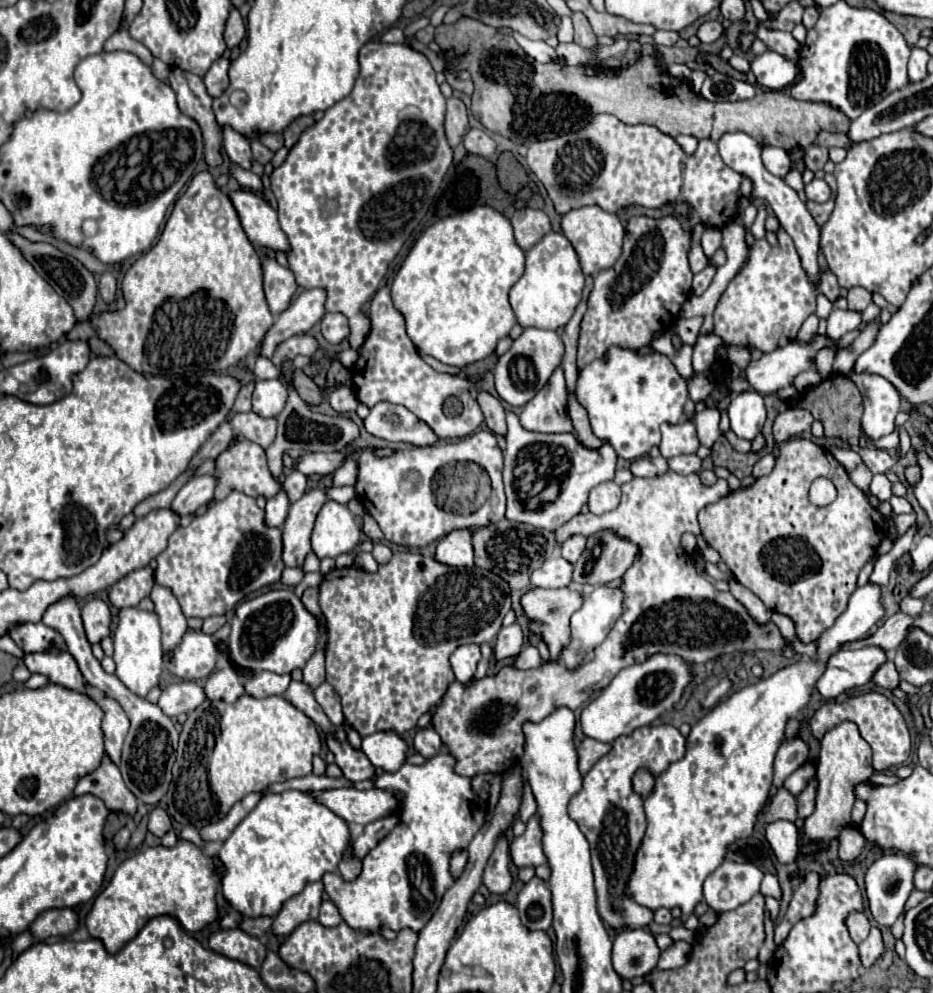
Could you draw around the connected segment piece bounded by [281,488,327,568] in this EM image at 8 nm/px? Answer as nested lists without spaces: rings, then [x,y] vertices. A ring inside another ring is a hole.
[[[313,488],[303,494],[301,500],[297,500],[287,514],[287,520],[283,524],[283,564],[287,568],[301,566],[307,554],[311,552],[311,530],[315,524],[315,516],[319,514],[321,506],[325,504],[325,492],[321,488]]]

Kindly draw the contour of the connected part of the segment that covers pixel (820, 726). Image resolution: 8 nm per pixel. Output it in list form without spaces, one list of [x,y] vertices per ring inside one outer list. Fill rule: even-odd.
[[[867,692],[867,694],[861,694],[861,696],[851,696],[845,702],[835,702],[835,700],[827,702],[825,706],[821,706],[809,718],[809,732],[815,740],[821,740],[825,736],[825,732],[839,726],[843,720],[851,720],[853,724],[857,724],[859,734],[871,746],[871,750],[873,750],[873,770],[875,772],[885,772],[893,766],[901,766],[907,760],[907,756],[911,752],[911,736],[909,736],[907,724],[903,720],[901,712],[883,694]]]

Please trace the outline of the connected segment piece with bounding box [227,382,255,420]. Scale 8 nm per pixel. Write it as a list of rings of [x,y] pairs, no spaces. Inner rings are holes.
[[[249,382],[249,384],[245,384],[245,386],[239,390],[237,400],[235,400],[235,404],[233,404],[233,408],[231,408],[227,420],[233,418],[235,412],[249,412],[249,410],[251,410],[251,392],[253,392],[253,388],[255,388],[255,382]]]

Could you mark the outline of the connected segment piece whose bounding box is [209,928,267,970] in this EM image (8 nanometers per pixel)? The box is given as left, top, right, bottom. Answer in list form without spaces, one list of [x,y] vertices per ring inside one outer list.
[[[239,928],[215,932],[209,938],[209,948],[223,954],[223,956],[227,956],[227,958],[245,962],[245,964],[253,966],[255,970],[261,968],[261,964],[265,960],[265,954],[267,954],[265,946],[257,938],[245,934]]]

